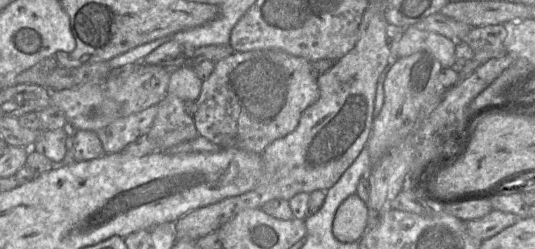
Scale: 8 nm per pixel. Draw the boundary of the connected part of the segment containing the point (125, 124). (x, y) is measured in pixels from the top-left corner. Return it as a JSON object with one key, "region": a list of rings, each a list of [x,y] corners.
{"region":[[[154,105],[138,113],[120,117],[99,129],[96,133],[105,153],[119,153],[138,137],[146,134],[155,120],[157,112],[158,107]]]}

